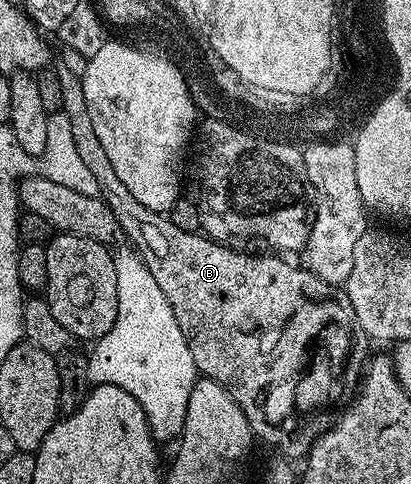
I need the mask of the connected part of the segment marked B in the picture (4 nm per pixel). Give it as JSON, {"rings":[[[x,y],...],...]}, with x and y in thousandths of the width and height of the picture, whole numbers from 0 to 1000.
{"rings":[[[139,120],[129,122],[127,143],[146,165],[146,180],[153,192],[148,233],[158,236],[165,248],[175,306],[192,318],[195,331],[204,331],[204,341],[214,345],[214,355],[224,355],[224,364],[234,364],[238,401],[282,446],[294,481],[299,486],[307,481],[316,490],[316,500],[326,506],[319,510],[345,531],[350,545],[360,545],[360,562],[370,562],[370,570],[380,570],[380,587],[389,587],[389,603],[399,603],[409,628],[418,628],[423,651],[438,669],[438,686],[448,686],[448,702],[467,727],[472,758],[482,764],[484,775],[518,781],[521,787],[533,789],[569,820],[574,835],[594,851],[611,890],[625,903],[630,897],[652,919],[679,921],[691,936],[732,948],[754,936],[754,924],[764,919],[769,897],[766,890],[759,893],[754,886],[762,884],[764,870],[771,868],[783,839],[798,837],[800,831],[822,831],[830,822],[844,820],[842,824],[849,824],[869,808],[881,787],[891,750],[905,731],[905,721],[900,723],[905,700],[898,690],[886,686],[886,678],[876,678],[876,661],[866,661],[866,636],[856,636],[856,620],[847,620],[839,597],[779,579],[779,570],[769,570],[759,560],[745,556],[742,548],[725,545],[725,550],[713,550],[710,543],[693,541],[686,535],[693,531],[679,529],[667,521],[647,521],[657,525],[577,525],[574,519],[560,517],[569,512],[538,500],[523,500],[518,492],[504,492],[499,481],[470,483],[467,479],[448,479],[448,471],[428,471],[428,463],[418,463],[404,442],[382,442],[360,430],[350,430],[350,421],[341,421],[341,413],[331,413],[331,405],[321,405],[321,397],[311,397],[311,388],[302,388],[299,376],[292,374],[292,364],[282,364],[273,337],[263,333],[263,320],[253,314],[253,304],[248,304],[243,287],[234,281],[234,262],[224,258],[224,238],[214,231],[214,207],[204,207],[204,182],[200,180],[197,159],[185,151],[185,145],[180,153],[178,140],[156,122]]]}

